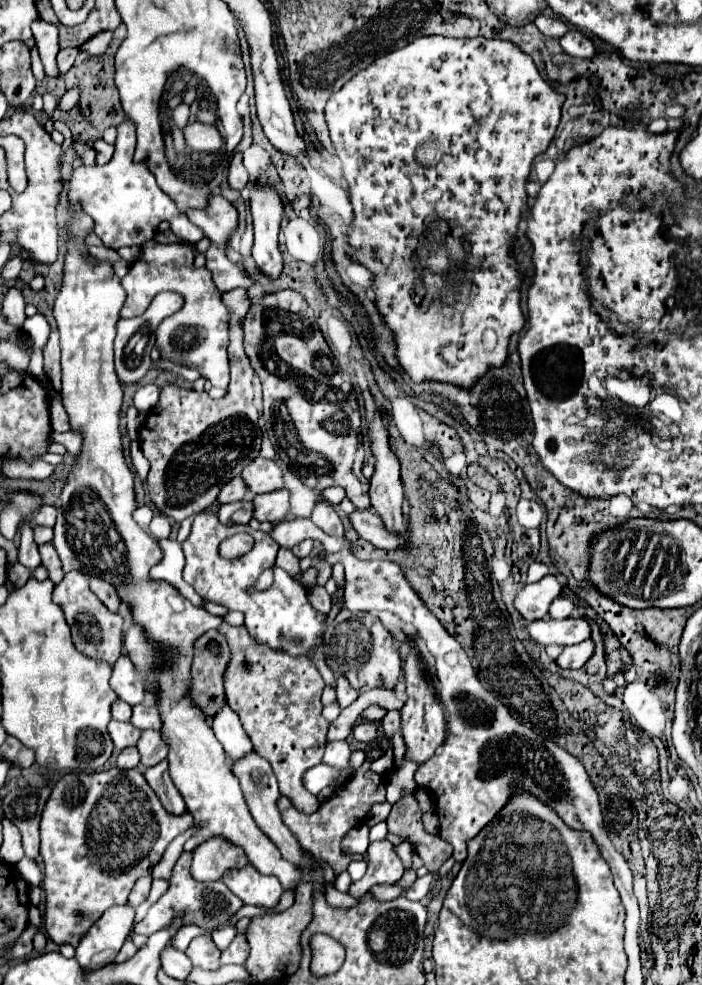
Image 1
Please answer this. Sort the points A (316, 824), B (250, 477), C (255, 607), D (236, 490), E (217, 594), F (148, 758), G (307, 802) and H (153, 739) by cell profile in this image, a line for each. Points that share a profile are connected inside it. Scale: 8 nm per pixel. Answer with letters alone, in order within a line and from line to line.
A
B
C E
D
F H
G

